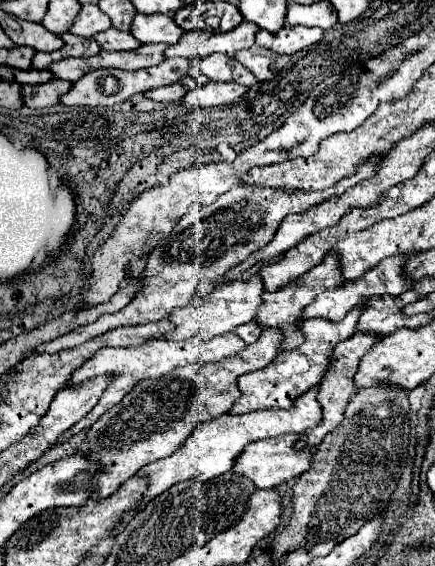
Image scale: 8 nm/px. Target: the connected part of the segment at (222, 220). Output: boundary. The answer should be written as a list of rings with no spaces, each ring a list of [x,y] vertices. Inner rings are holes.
[[[381,155],[371,157],[367,163],[359,165],[359,169],[353,177],[347,177],[347,179],[339,181],[337,185],[333,185],[329,189],[321,189],[321,191],[297,191],[297,193],[285,195],[283,191],[253,189],[249,185],[237,185],[237,187],[229,189],[227,193],[223,193],[211,205],[193,205],[185,213],[185,217],[181,217],[181,221],[173,227],[173,231],[169,235],[165,235],[155,245],[155,249],[149,253],[147,265],[145,265],[145,271],[143,271],[143,279],[141,279],[143,285],[137,291],[137,295],[133,297],[133,301],[129,301],[129,305],[125,305],[117,313],[101,315],[91,325],[77,327],[71,333],[65,333],[65,335],[57,337],[49,343],[37,345],[31,351],[31,355],[57,353],[61,349],[81,345],[83,341],[89,341],[91,337],[103,335],[105,331],[111,331],[115,327],[145,325],[145,323],[151,323],[151,321],[165,319],[169,315],[169,311],[179,305],[179,297],[181,297],[181,293],[179,293],[181,281],[179,279],[199,279],[197,291],[201,291],[201,295],[211,293],[215,289],[213,283],[217,281],[217,277],[231,271],[235,265],[245,261],[257,249],[263,249],[273,239],[273,235],[277,233],[277,227],[281,225],[283,217],[287,213],[303,213],[309,207],[313,207],[313,205],[317,205],[317,203],[321,203],[321,201],[325,201],[333,195],[341,195],[351,185],[357,185],[363,179],[373,177],[379,161],[381,161]]]

